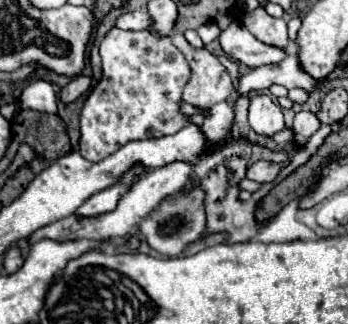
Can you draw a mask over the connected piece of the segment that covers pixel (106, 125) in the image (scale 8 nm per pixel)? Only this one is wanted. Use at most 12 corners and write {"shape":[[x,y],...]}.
{"shape":[[111,29],[79,153],[173,135],[189,65],[169,37]]}

